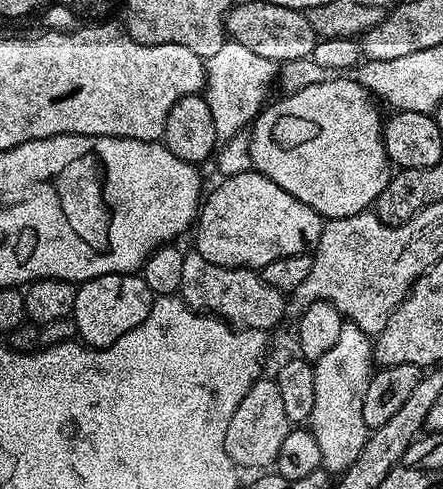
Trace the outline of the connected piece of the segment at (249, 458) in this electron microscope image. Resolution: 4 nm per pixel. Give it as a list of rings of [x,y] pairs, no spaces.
[[[266,380],[255,381],[248,395],[240,399],[236,411],[232,411],[232,417],[228,419],[224,447],[234,464],[243,470],[262,471],[273,466],[276,455],[280,455],[280,446],[284,444],[284,439],[292,428],[292,422],[288,419],[288,414],[284,412],[284,398],[280,396],[277,380]]]

